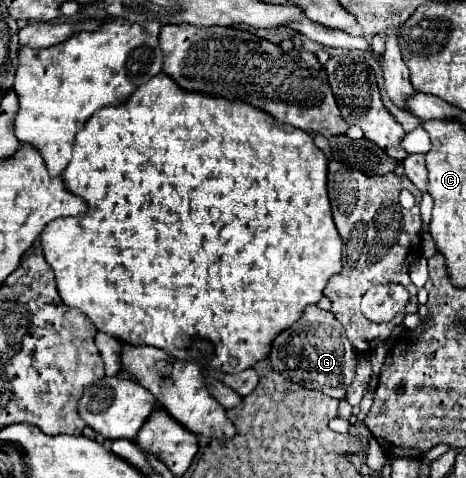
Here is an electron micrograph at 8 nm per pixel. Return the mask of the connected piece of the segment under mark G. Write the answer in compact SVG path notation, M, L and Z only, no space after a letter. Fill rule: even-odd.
M308 305L298 323L274 339L268 359L272 369L290 381L308 389L318 389L340 401L346 399L346 391L356 377L354 345L348 341L340 321L332 315L332 311L324 311L318 305Z

